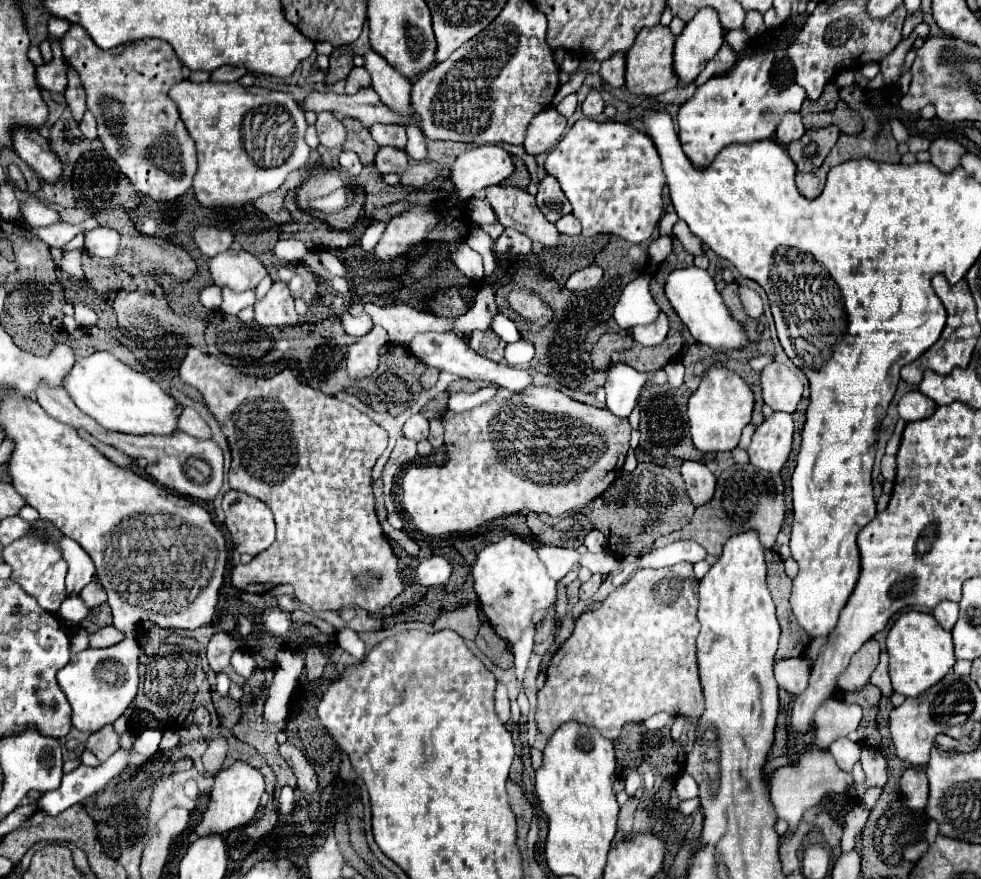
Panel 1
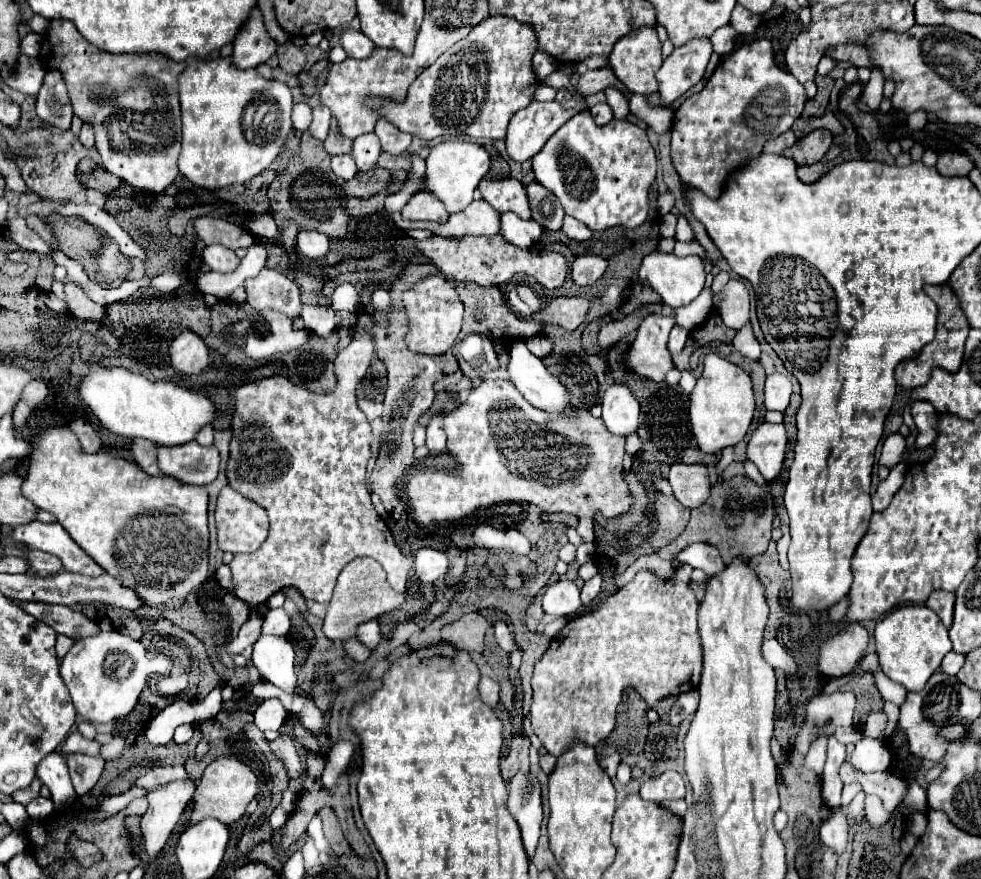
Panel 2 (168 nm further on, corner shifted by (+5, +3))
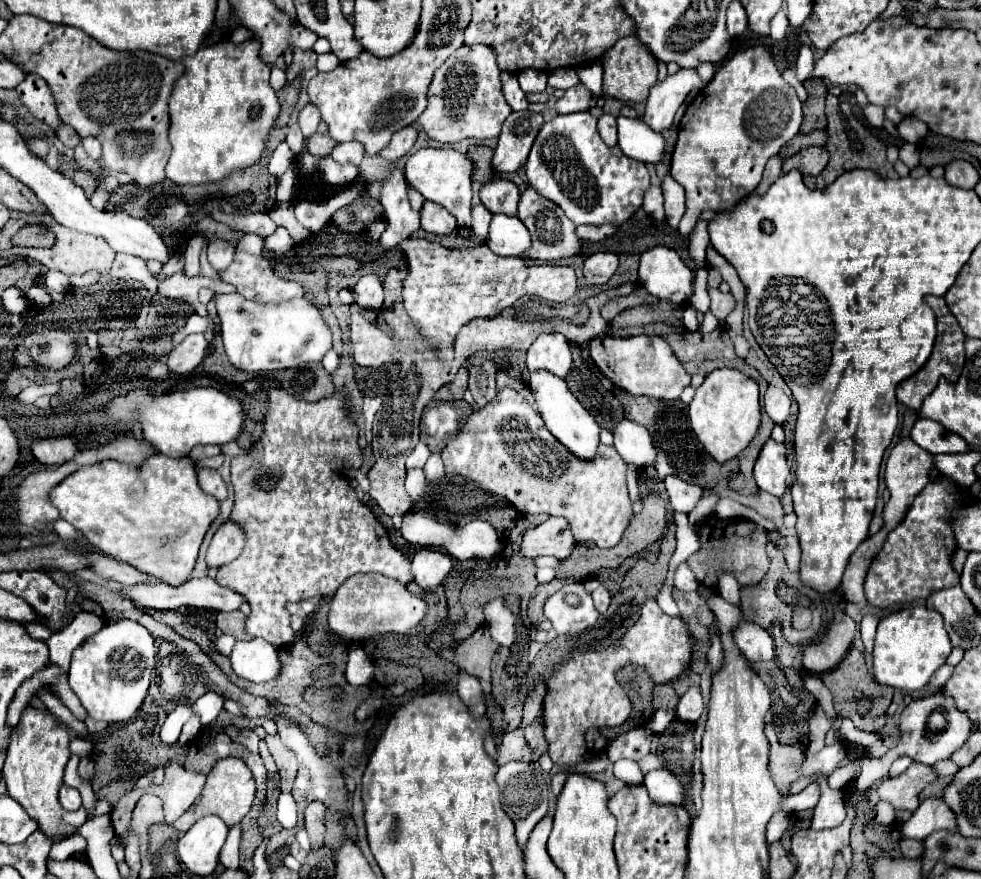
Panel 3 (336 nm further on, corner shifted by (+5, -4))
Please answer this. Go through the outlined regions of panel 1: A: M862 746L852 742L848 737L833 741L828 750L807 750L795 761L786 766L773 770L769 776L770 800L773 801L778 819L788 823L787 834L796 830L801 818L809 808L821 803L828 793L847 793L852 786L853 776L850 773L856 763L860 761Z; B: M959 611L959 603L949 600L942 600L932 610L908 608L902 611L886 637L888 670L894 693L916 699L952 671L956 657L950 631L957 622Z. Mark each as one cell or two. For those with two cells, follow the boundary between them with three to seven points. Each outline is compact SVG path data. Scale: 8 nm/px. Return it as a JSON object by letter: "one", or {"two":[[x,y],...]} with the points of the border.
{"A":{"two":[[828,750],[833,756],[835,763],[849,772]]},"B":{"two":[[931,610],[934,619],[944,629],[949,631]]}}

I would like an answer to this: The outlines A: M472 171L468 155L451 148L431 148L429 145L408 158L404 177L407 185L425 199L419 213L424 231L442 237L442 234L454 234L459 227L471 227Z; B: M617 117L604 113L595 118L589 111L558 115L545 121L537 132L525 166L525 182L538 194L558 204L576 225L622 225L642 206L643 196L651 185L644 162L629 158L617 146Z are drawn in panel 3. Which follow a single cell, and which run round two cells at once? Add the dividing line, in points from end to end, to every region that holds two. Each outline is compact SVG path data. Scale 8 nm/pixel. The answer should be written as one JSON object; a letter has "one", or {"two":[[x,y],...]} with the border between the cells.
{"A":{"two":[[425,201],[441,203],[454,216],[458,227]]},"B":{"two":[[598,118],[596,124],[601,139],[610,146],[616,145]]}}

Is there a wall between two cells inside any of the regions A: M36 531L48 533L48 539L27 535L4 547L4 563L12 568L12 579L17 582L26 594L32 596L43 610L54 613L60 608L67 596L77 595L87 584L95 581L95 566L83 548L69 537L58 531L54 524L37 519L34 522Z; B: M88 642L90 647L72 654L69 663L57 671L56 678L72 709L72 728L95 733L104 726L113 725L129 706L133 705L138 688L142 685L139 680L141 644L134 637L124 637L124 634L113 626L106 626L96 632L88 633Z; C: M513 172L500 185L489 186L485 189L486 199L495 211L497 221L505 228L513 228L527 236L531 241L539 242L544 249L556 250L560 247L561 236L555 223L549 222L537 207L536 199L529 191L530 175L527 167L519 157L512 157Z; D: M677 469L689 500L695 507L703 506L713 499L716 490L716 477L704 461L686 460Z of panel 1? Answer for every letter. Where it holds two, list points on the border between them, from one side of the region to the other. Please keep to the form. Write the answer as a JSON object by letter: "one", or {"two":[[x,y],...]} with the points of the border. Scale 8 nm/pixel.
{"A":{"two":[[64,535],[57,541],[56,545],[67,565],[65,575],[66,596]]},"B":{"two":[[123,636],[119,641],[106,647],[90,647]]},"C":{"two":[[500,185],[514,186],[528,189]]},"D":"one"}

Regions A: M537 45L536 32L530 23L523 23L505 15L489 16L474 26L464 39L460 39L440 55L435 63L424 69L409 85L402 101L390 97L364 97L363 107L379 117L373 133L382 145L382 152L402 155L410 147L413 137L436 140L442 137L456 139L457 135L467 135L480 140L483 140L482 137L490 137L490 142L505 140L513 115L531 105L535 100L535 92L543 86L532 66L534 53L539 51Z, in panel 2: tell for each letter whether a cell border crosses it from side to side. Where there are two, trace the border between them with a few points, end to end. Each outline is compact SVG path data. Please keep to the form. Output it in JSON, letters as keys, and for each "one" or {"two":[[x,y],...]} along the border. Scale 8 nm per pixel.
{"A":{"two":[[379,118],[385,118],[413,136]]}}

